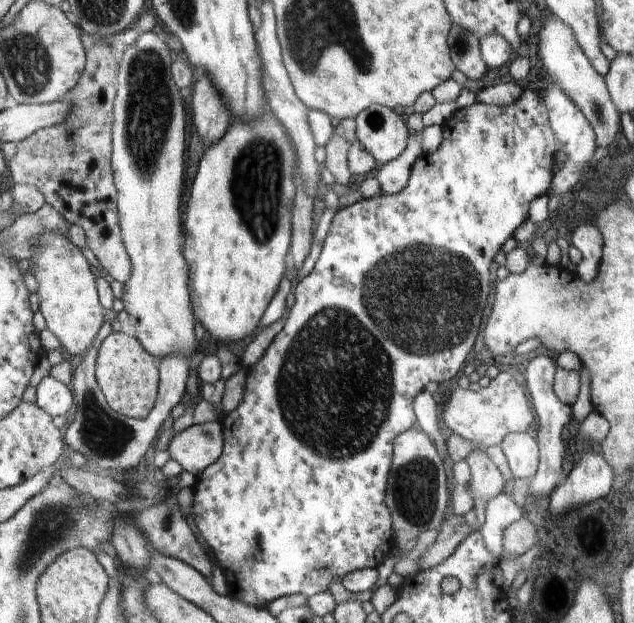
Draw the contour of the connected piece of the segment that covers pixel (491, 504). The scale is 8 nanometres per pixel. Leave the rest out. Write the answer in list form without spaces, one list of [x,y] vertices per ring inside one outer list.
[[[500,493],[486,502],[484,524],[480,528],[486,547],[500,559],[503,552],[504,530],[523,517],[512,496]]]

